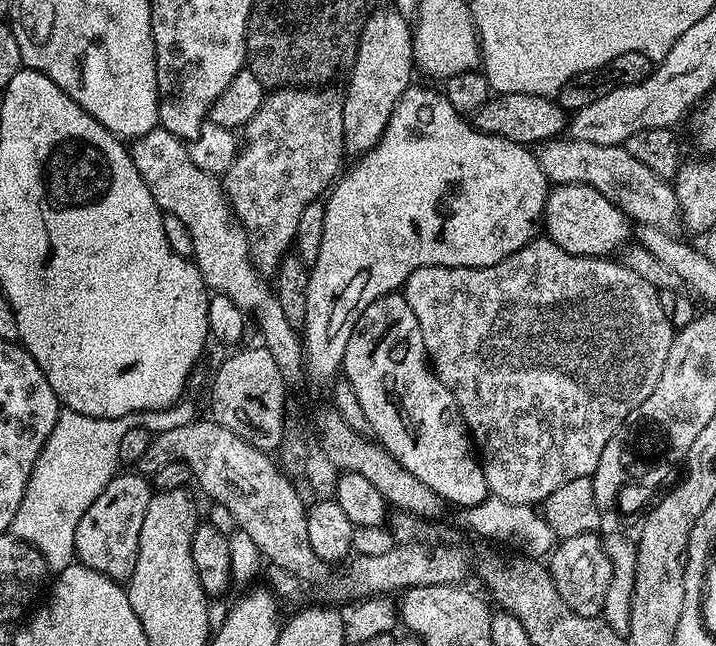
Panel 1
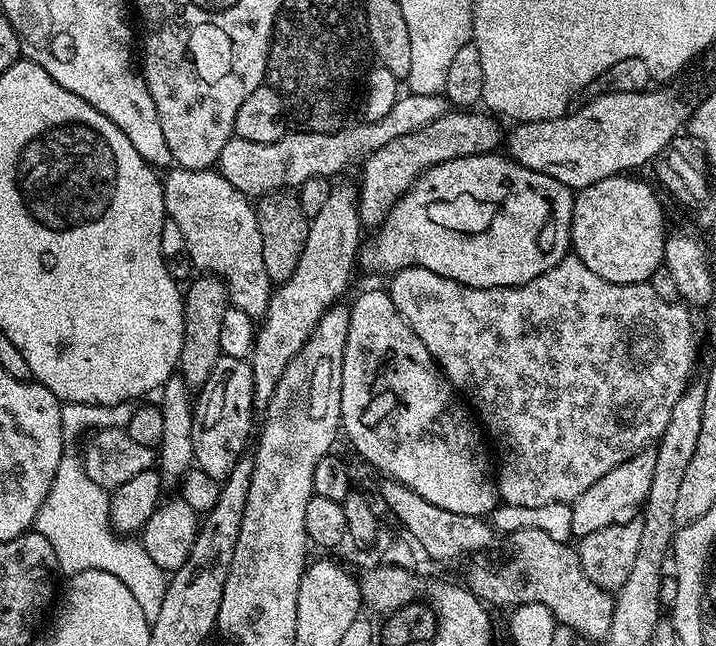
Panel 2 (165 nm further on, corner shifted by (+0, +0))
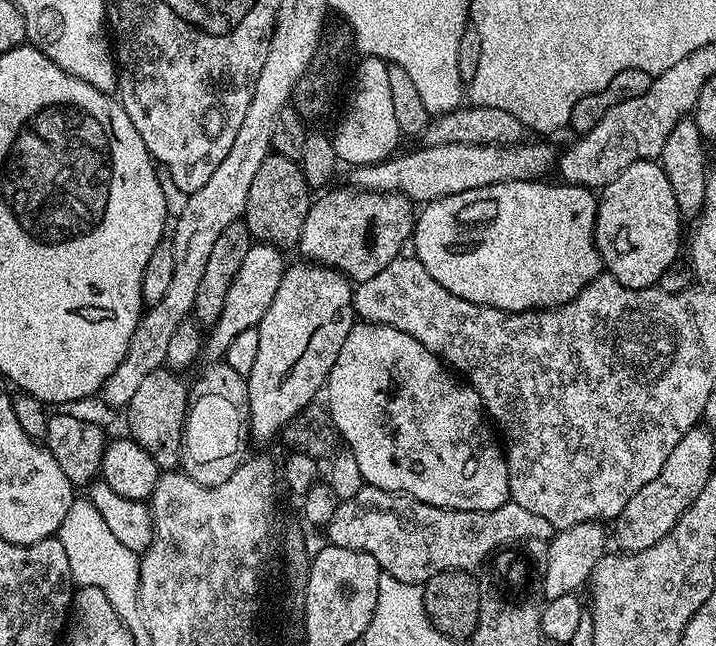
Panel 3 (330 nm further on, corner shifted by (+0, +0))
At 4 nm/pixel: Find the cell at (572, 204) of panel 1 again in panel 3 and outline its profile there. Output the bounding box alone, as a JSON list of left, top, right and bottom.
[596,160,682,288]

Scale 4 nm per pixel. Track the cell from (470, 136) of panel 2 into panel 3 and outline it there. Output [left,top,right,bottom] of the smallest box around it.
[298,187,417,284]

